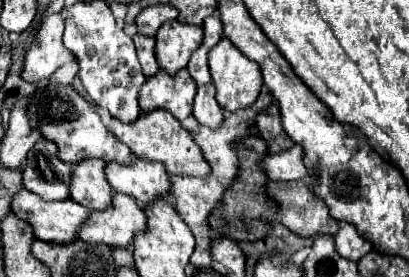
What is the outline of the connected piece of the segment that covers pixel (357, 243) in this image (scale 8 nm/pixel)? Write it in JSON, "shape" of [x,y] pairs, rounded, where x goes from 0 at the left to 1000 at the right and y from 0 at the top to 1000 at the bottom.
{"shape":[[[836,801],[831,830],[822,838],[822,903],[856,939],[875,939],[890,931],[900,910],[914,903],[914,881],[890,859],[885,845],[875,845],[875,830],[866,830],[866,816],[856,816],[851,801]]]}

